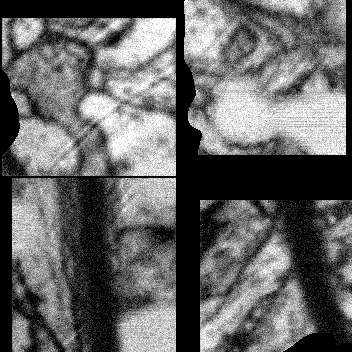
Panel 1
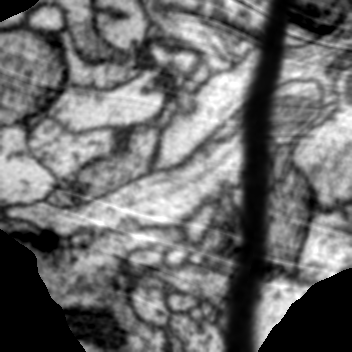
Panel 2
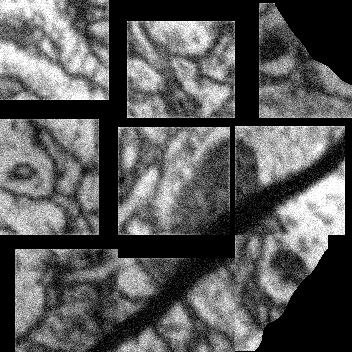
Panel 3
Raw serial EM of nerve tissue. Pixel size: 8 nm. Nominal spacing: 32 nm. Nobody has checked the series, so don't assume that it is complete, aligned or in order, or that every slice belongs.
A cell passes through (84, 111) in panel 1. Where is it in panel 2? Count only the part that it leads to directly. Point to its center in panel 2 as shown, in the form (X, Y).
(16, 180)

